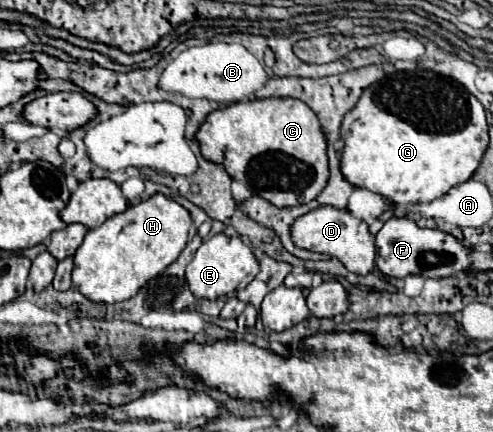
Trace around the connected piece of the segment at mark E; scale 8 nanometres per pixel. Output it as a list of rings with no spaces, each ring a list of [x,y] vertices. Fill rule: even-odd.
[[[219,233],[203,241],[203,245],[197,249],[193,261],[187,265],[187,283],[197,299],[217,299],[247,287],[257,273],[259,261],[251,253],[251,249],[241,241],[241,237],[227,237],[225,233]]]

